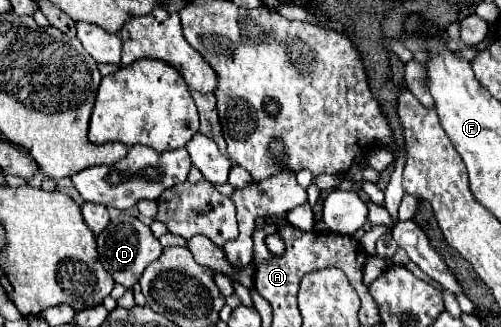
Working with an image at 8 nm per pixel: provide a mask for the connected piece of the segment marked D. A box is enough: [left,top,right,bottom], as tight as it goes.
[97,214,161,288]

